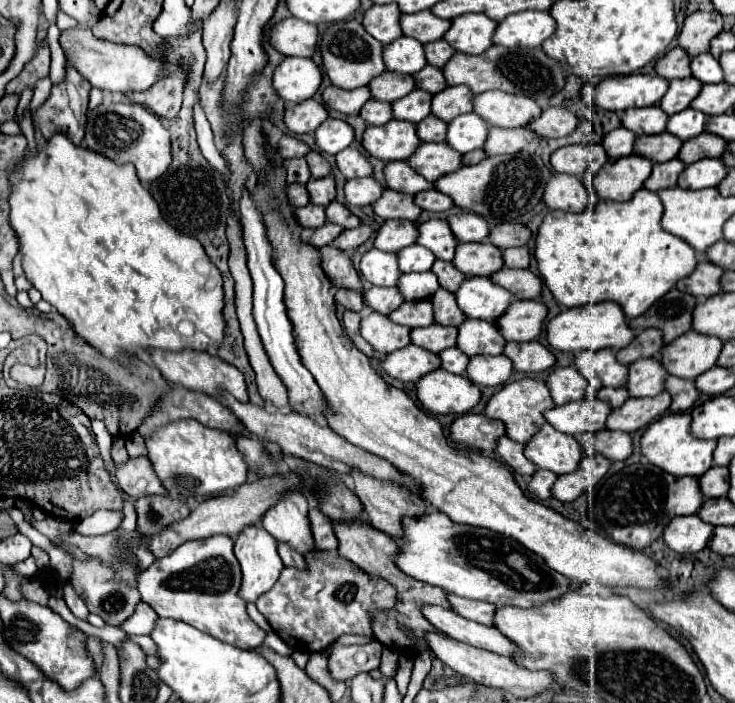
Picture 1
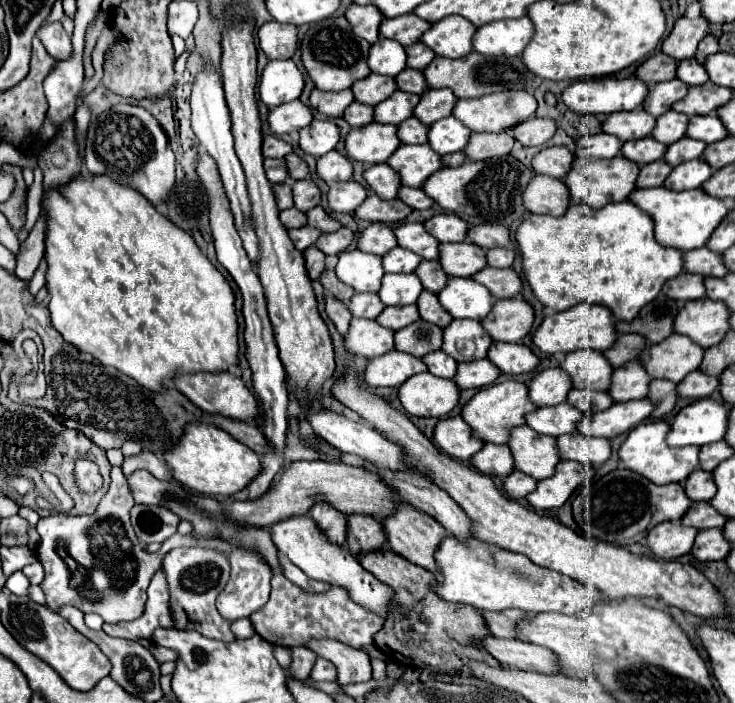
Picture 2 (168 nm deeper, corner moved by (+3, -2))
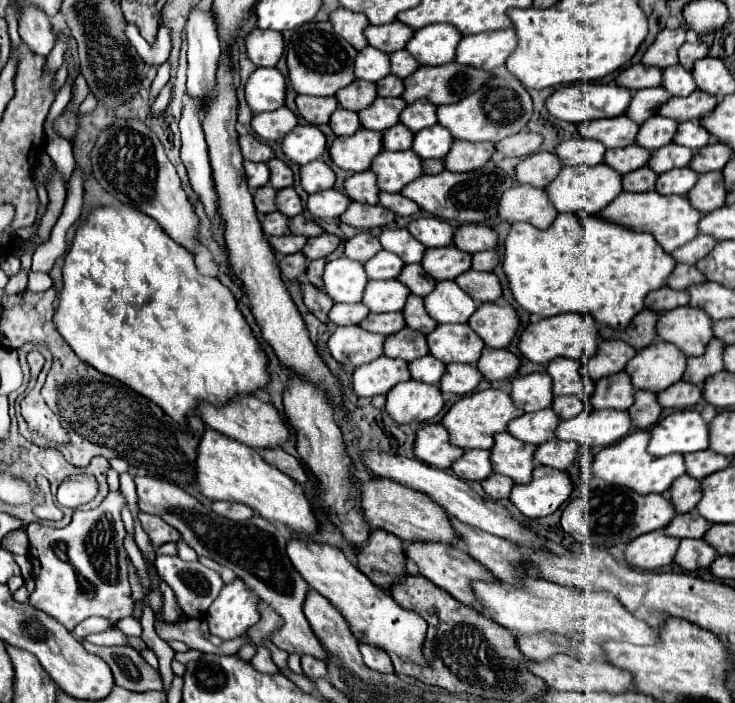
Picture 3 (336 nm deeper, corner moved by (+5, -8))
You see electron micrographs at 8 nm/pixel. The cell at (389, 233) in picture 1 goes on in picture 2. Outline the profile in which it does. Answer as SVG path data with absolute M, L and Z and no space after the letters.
M375 222L369 228L365 228L357 242L357 248L369 254L377 254L377 256L385 256L395 246L397 246L397 240L395 240L393 228L381 222Z

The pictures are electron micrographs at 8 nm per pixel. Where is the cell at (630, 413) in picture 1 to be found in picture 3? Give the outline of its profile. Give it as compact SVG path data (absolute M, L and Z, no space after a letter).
M585 410L569 420L559 422L555 436L573 440L581 446L605 448L619 442L631 430L631 418L619 410Z

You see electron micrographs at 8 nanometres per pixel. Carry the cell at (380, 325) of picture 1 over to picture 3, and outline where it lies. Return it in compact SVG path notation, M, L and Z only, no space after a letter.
M337 326L329 336L327 348L339 364L361 366L383 354L383 340L385 336L371 334L359 326Z

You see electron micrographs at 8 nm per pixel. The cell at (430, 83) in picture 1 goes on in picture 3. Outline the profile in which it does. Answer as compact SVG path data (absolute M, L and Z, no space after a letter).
M393 74L381 78L381 82L377 82L375 86L377 86L377 96L401 96L403 94L403 80L395 78Z

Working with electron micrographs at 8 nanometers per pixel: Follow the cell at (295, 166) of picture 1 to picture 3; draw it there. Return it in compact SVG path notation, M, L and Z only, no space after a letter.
M245 160L245 178L247 178L247 184L251 190L265 186L269 182L269 168L265 164Z

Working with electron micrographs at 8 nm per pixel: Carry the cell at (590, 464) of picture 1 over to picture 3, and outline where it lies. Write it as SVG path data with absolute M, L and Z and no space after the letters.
M537 466L529 484L513 486L509 500L527 518L543 518L553 514L571 494L571 480L565 472Z

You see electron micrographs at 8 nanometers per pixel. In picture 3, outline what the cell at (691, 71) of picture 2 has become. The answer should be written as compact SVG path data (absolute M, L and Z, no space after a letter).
M681 64L669 66L663 70L663 82L661 86L671 94L671 96L689 96L691 92L697 90L691 72L687 72Z

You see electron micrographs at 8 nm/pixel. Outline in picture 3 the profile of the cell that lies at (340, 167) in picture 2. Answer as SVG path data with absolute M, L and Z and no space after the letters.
M313 160L305 166L301 166L299 178L301 178L301 186L307 194L315 194L319 190L333 188L333 184L335 184L335 174L323 160Z

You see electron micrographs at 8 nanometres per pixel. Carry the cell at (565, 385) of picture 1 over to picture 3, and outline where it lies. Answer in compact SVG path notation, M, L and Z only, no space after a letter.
M535 372L527 376L517 376L511 382L509 396L517 408L523 412L537 412L543 408L549 408L553 402L553 392L551 392L551 378L547 372Z

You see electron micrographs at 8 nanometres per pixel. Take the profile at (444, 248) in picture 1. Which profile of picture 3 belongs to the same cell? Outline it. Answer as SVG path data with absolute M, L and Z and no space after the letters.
M385 228L381 232L379 240L387 252L397 254L405 264L421 262L423 254L425 254L425 246L421 246L421 242L417 242L405 228L401 228L401 230Z

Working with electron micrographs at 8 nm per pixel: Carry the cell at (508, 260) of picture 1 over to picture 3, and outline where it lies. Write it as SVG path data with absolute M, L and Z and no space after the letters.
M495 250L477 252L473 254L473 260L471 260L471 268L481 270L481 272L491 272L497 264L499 264L499 254Z

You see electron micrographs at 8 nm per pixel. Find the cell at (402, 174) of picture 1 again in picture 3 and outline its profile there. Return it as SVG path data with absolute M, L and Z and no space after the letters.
M365 170L359 174L351 174L345 180L345 194L355 200L355 202L365 202L365 204L377 204L377 178L373 172Z

